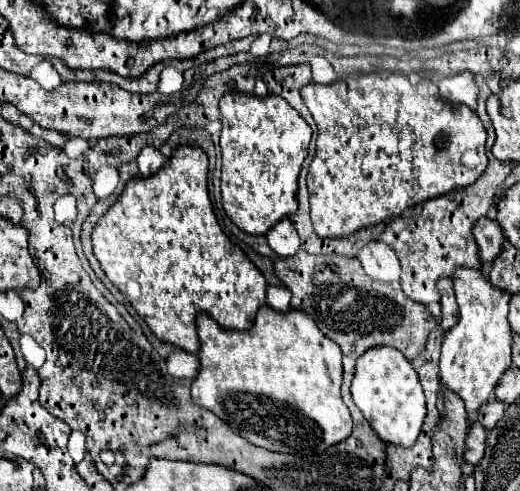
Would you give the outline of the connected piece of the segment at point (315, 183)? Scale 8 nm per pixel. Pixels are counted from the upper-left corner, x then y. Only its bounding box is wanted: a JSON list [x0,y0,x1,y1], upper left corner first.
[300,74,486,238]

